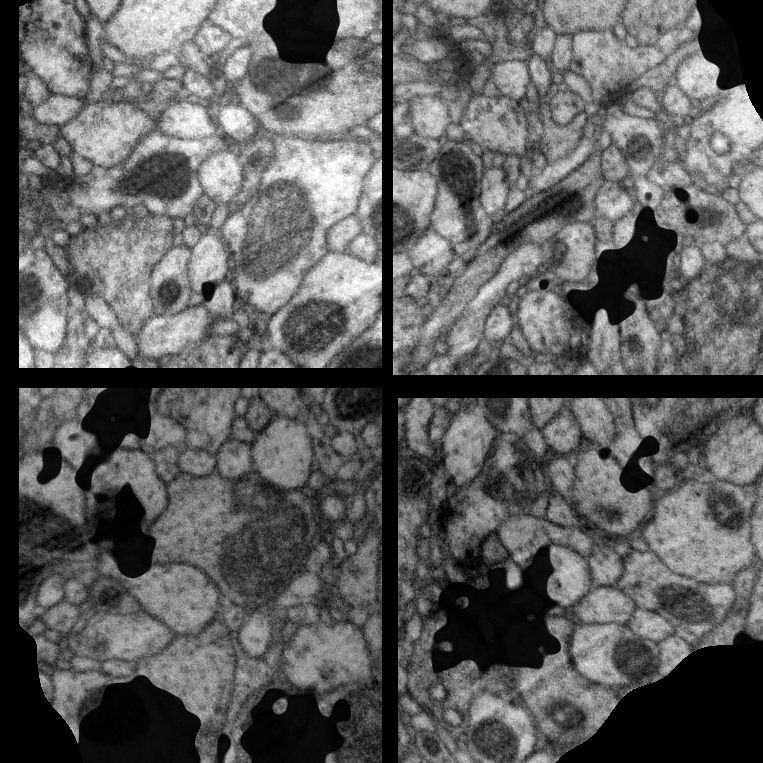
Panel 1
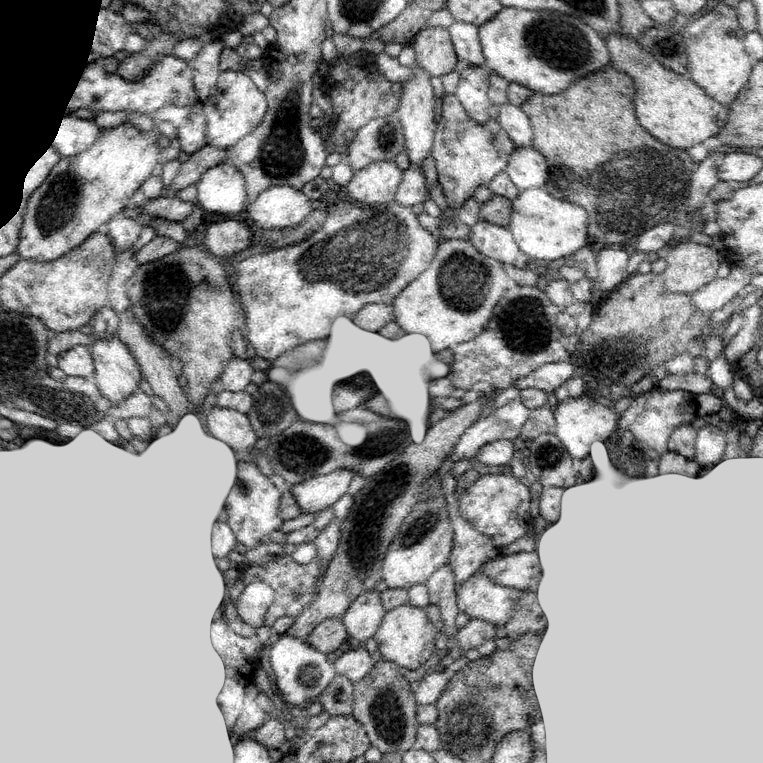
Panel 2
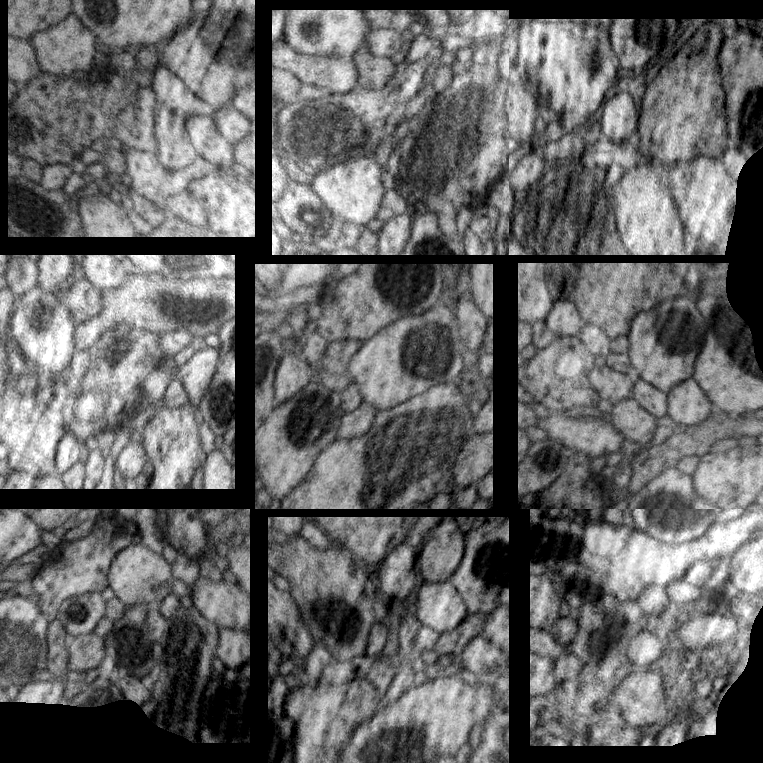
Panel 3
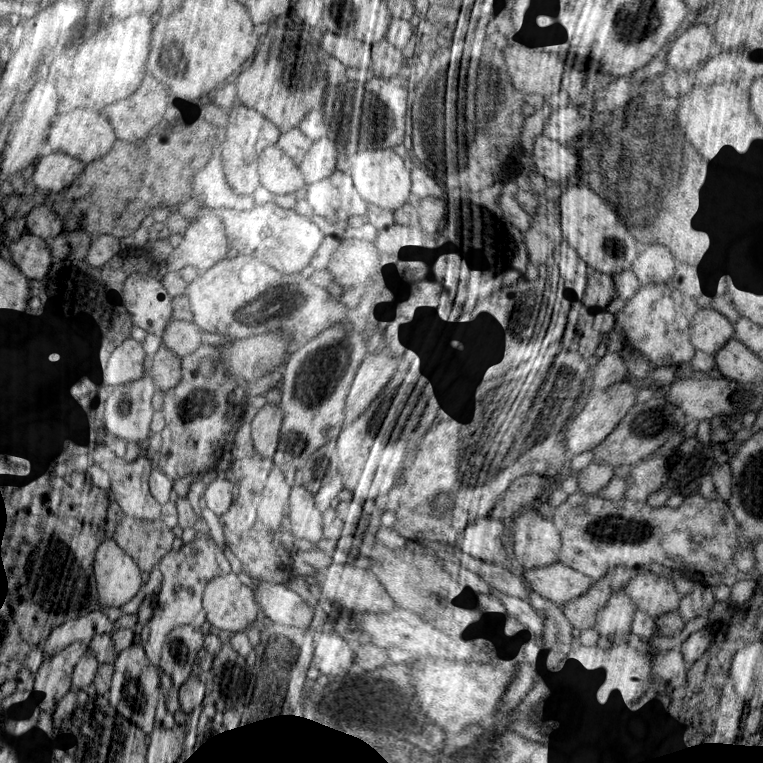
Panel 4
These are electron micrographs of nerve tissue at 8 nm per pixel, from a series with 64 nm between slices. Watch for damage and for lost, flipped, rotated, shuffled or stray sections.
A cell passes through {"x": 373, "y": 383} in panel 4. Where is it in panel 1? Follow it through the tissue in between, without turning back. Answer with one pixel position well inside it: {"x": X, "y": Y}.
{"x": 431, "y": 253}

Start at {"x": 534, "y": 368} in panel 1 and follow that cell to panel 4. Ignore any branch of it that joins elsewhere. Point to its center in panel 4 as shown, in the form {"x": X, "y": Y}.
{"x": 322, "y": 159}

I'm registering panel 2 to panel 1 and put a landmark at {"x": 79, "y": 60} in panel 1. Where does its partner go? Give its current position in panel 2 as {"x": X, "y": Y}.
{"x": 154, "y": 98}

